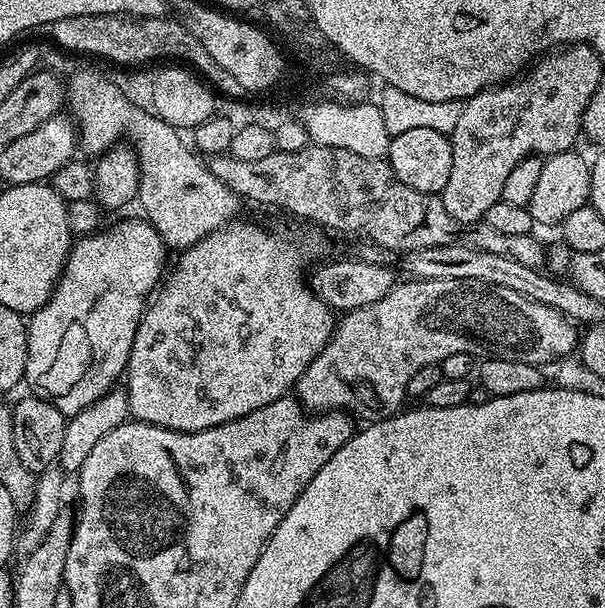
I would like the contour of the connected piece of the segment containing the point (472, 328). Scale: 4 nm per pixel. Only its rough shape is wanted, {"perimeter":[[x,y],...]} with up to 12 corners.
{"perimeter":[[404,279],[349,309],[296,380],[313,414],[401,412],[446,355],[544,367],[554,307],[478,279]]}

